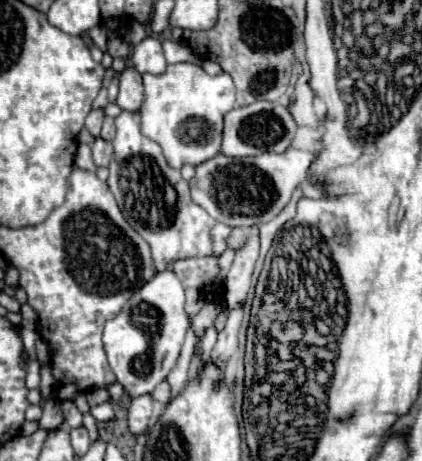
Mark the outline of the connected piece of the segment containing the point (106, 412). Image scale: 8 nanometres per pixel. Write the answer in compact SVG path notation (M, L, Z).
M105 402L92 407L90 413L99 422L108 422L115 417L111 402Z

